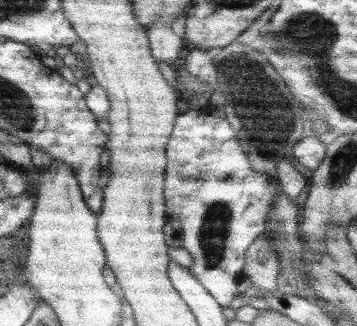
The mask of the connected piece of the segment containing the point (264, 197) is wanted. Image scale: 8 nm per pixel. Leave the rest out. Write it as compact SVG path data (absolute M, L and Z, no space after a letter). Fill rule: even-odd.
M183 108L175 119L175 127L166 145L164 173L166 212L169 219L181 222L178 238L193 261L188 270L221 306L226 307L239 294L237 284L242 279L245 251L264 232L266 216L277 196L275 192L279 190L277 182L270 182L265 174L251 169L251 162L242 150L237 132L229 124L226 118L217 118L209 112Z

